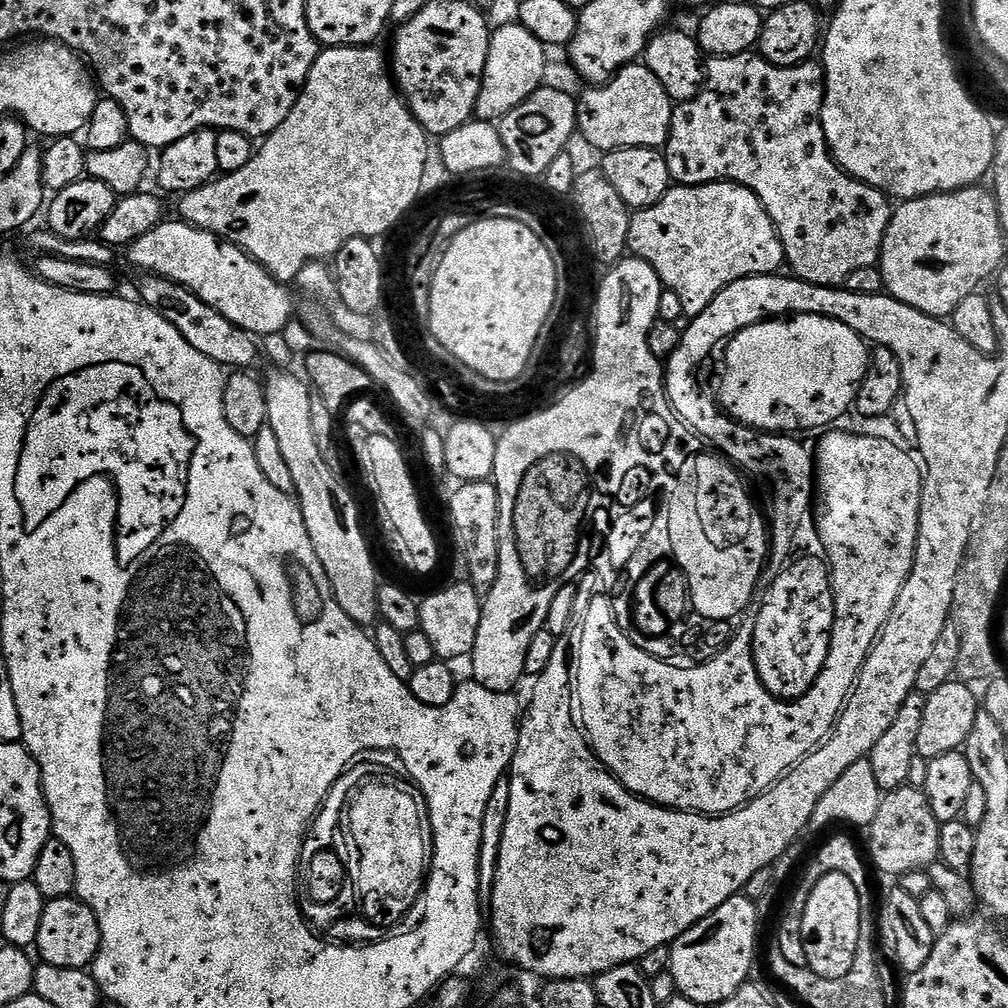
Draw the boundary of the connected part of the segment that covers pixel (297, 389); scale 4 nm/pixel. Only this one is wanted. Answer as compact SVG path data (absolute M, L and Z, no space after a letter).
M272 370L268 377L263 377L264 393L268 403L267 427L274 430L286 457L290 474L294 478L295 499L302 510L302 518L306 522L306 534L310 534L310 542L314 542L314 554L318 554L318 562L322 562L322 570L326 570L326 578L330 578L330 586L334 590L334 598L342 610L361 628L368 630L381 619L379 610L379 590L381 581L376 581L376 564L372 561L372 552L368 549L368 540L364 537L364 528L360 525L360 512L356 509L356 500L348 493L348 488L336 477L336 472L324 461L325 449L320 448L315 437L314 418L311 408L314 403L313 393L309 385L292 377L287 370Z

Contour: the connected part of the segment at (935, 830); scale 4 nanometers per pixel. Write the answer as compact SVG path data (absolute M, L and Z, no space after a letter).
M905 786L893 792L885 792L880 798L878 814L874 814L874 822L866 828L869 852L867 855L870 860L872 855L871 863L874 868L876 863L878 871L893 878L899 878L908 871L927 870L940 859L940 825L921 789Z

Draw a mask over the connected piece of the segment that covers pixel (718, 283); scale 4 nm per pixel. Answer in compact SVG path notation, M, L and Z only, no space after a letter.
M740 184L672 186L657 204L633 211L631 218L628 252L654 266L665 289L678 294L688 318L702 314L726 286L742 278L771 276L786 264L774 222L760 199Z

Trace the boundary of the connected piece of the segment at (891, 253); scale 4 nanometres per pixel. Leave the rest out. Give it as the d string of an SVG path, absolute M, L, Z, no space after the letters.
M973 186L957 192L940 192L937 196L903 201L892 213L880 251L878 267L884 279L884 292L927 316L951 317L958 302L977 291L987 276L988 279L995 277L1005 263L1004 236L1006 229L1000 224L995 195L987 187Z

